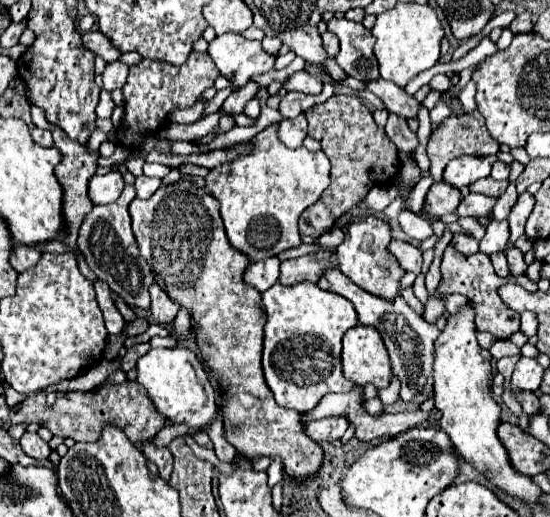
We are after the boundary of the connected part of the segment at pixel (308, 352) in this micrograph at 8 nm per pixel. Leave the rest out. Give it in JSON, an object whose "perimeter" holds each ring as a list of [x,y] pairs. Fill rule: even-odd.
{"perimeter":[[[275,283],[263,293],[263,303],[267,309],[263,375],[279,407],[295,409],[303,415],[317,407],[325,393],[355,387],[341,371],[341,339],[347,329],[357,325],[355,309],[347,299],[323,291],[315,283]]]}

